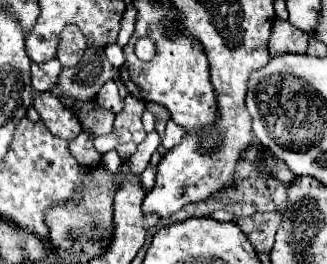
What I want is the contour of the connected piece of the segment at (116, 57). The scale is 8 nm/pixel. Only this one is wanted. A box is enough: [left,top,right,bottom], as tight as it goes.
[105,44,123,68]

